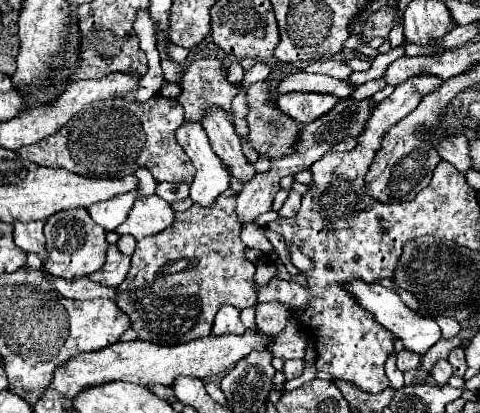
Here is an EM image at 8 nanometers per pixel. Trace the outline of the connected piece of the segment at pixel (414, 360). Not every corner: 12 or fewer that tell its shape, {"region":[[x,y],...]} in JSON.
{"region":[[408,349],[398,353],[396,367],[416,371],[420,367],[422,355],[414,355]]}

